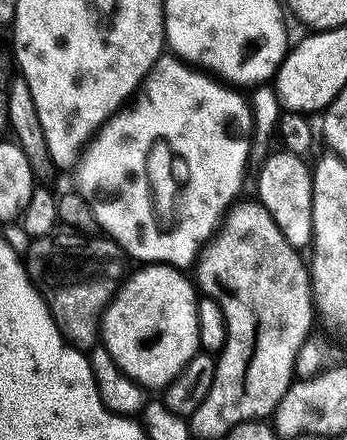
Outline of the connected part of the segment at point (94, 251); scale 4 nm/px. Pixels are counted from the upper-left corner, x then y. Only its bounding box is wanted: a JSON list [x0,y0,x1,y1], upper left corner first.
[24,237,127,353]

